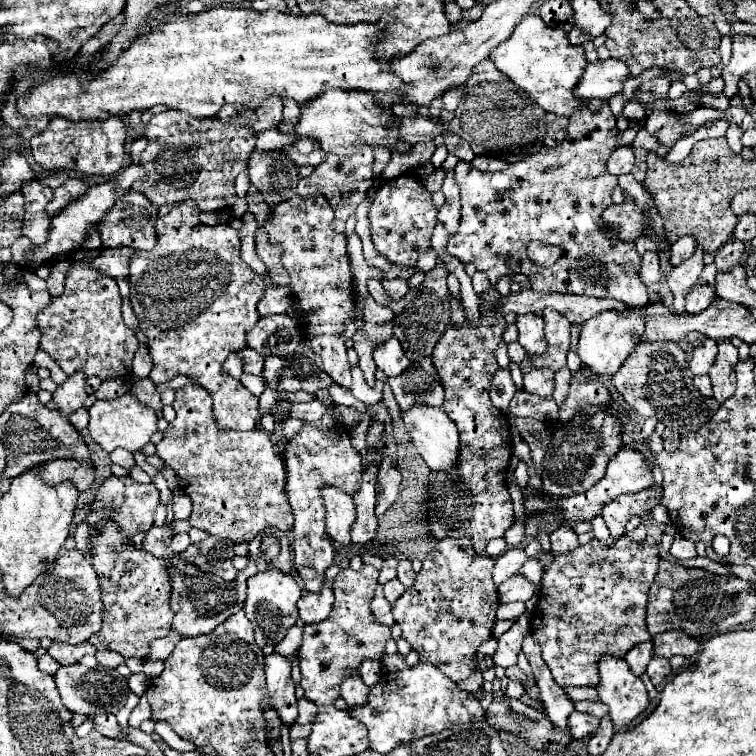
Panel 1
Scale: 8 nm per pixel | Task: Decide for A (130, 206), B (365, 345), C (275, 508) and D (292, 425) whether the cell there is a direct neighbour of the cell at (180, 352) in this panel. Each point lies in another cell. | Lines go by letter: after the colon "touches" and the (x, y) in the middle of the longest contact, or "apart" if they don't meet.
A: touches (155, 242)
B: apart
C: touches (214, 413)
D: apart

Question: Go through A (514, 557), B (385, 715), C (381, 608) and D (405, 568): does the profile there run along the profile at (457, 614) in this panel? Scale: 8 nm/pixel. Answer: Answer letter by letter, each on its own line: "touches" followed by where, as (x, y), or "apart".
A: touches (492, 572)
B: touches (439, 670)
C: touches (392, 615)
D: touches (413, 581)

